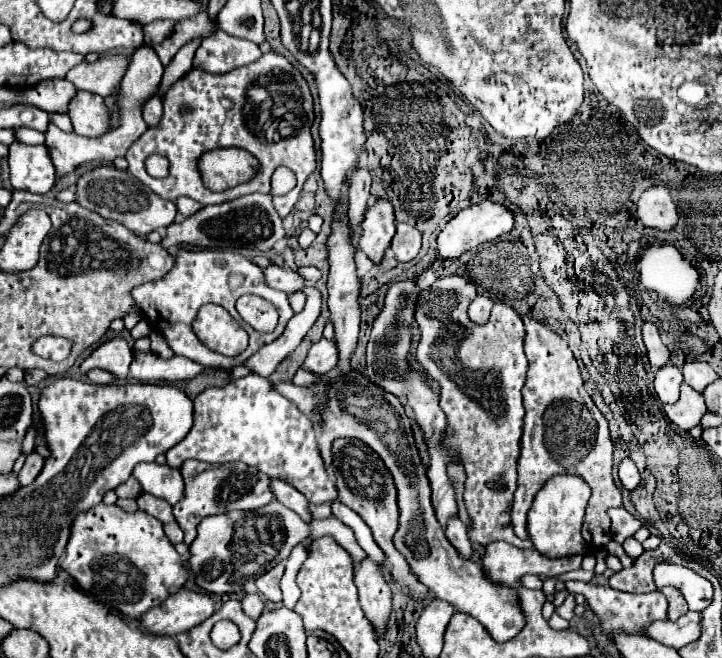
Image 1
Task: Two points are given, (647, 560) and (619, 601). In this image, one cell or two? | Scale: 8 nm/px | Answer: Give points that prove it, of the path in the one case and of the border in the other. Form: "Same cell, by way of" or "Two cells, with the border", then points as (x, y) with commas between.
Two cells, with the border (606, 585), (609, 585), (611, 588), (620, 591), (625, 591), (628, 593), (652, 592), (653, 590), (656, 590), (656, 587)

